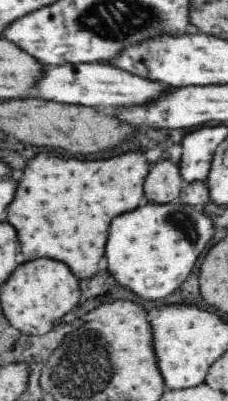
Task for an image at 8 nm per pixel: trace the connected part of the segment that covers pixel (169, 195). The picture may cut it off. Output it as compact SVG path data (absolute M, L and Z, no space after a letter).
M171 161L157 163L149 175L145 177L145 197L153 205L172 203L180 198L183 180L179 175L179 167Z

